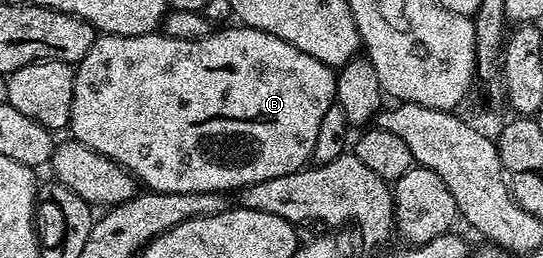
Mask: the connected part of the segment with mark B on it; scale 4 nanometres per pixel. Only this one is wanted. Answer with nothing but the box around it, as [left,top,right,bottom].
[70,27,336,193]

